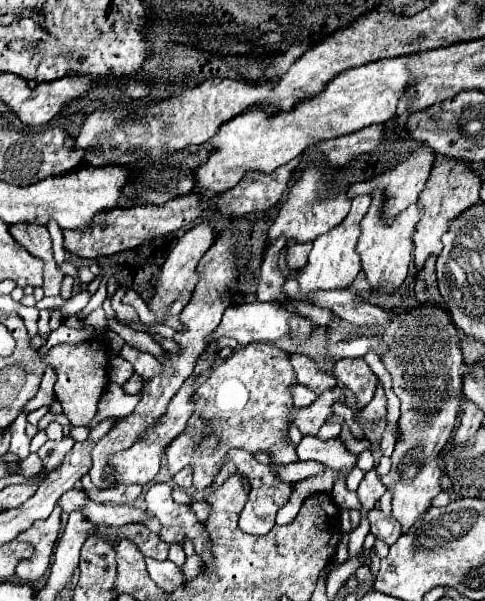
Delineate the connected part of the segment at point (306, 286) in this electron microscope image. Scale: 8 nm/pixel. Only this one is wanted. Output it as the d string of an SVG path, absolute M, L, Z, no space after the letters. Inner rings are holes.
M362 195L362 197L356 197L352 201L352 209L348 213L348 217L338 225L334 227L332 231L320 235L316 241L314 241L314 247L310 251L310 257L308 257L308 263L298 271L298 299L296 301L302 301L302 303L312 303L310 295L314 295L316 291L336 291L336 289L348 289L356 275L360 273L360 257L356 253L356 241L358 241L358 235L360 235L360 221L362 217L366 215L368 207L370 207L370 197L368 195Z

